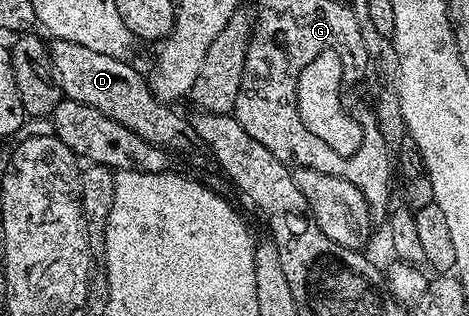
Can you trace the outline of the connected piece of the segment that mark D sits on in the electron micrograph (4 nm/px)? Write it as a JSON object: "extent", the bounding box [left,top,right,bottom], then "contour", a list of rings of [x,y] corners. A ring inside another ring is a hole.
{"extent":[48,38,202,154],"contour":[[[62,38],[50,41],[48,47],[53,74],[65,98],[82,102],[91,108],[99,108],[99,112],[111,116],[111,120],[119,120],[119,124],[131,128],[143,136],[143,140],[161,146],[164,150],[182,150],[185,154],[193,154],[202,149],[192,121],[176,114],[173,111],[176,109],[170,103],[159,101],[151,92],[146,75],[128,66],[130,63],[126,59],[103,56],[103,52],[83,48],[83,44],[73,44]]]}

